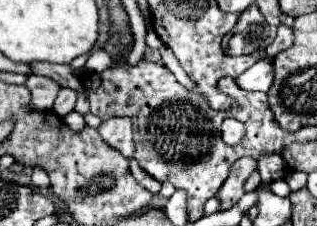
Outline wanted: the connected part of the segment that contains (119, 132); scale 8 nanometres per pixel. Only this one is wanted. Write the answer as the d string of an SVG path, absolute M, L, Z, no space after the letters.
M110 118L104 120L98 126L98 132L102 136L102 140L116 148L122 156L132 158L134 156L134 140L132 140L132 120L126 118Z

